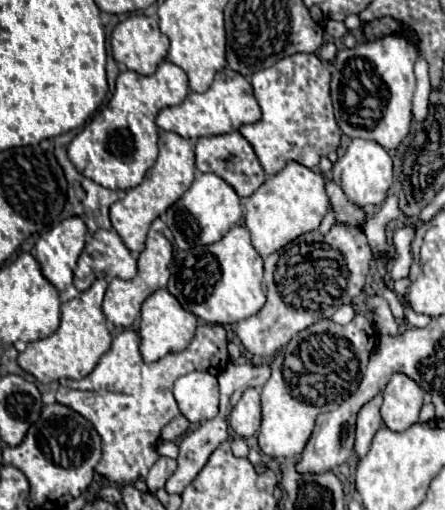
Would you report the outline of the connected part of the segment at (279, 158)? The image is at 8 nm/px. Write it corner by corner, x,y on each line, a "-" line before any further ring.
313,53
283,57
273,67
263,69
251,77
251,85
263,117
253,125
243,125
239,133
251,143
269,177
277,175
289,161
317,169
321,155
337,151
341,131
333,115
329,81
331,73

